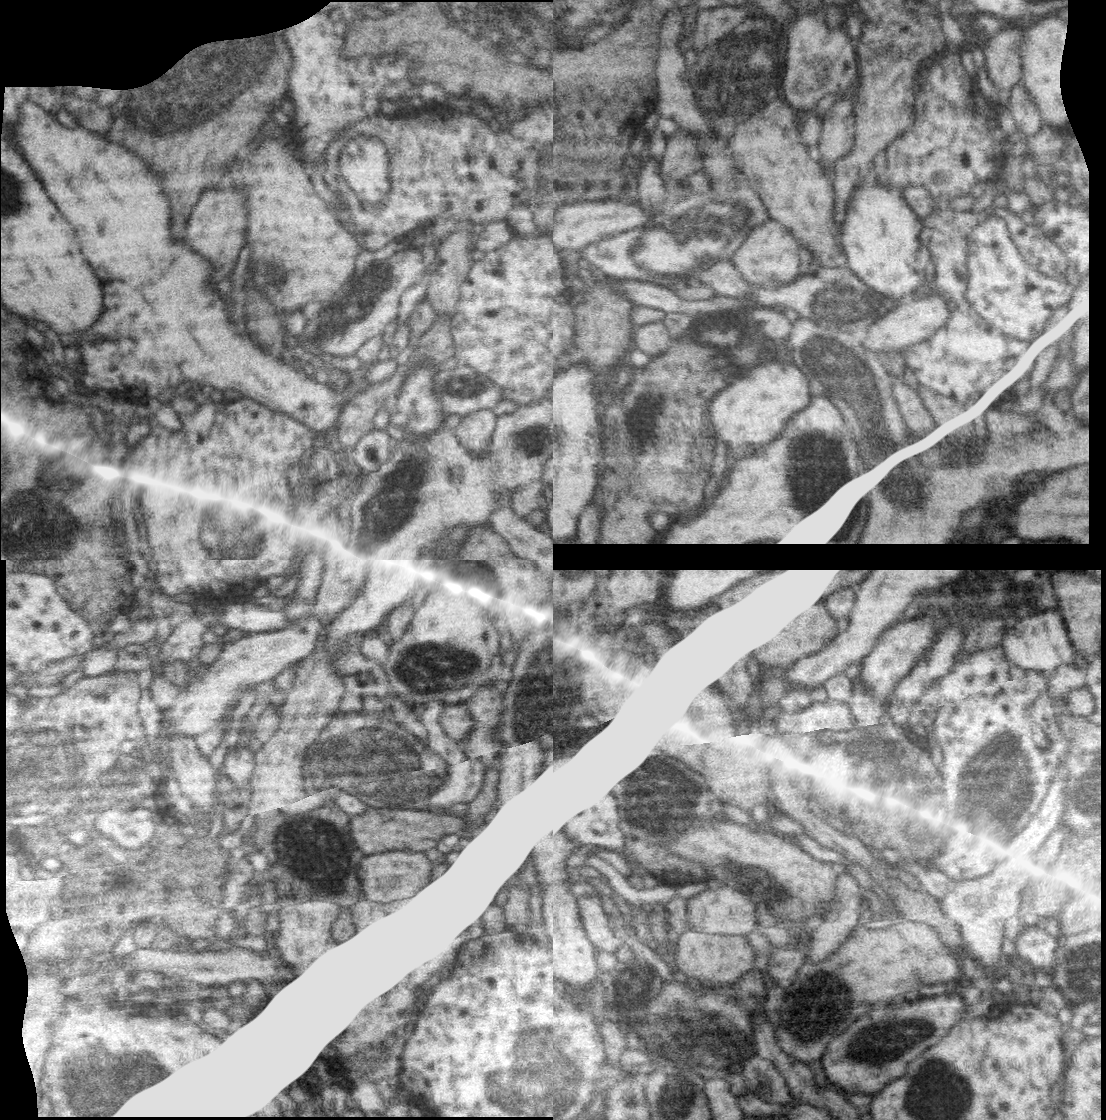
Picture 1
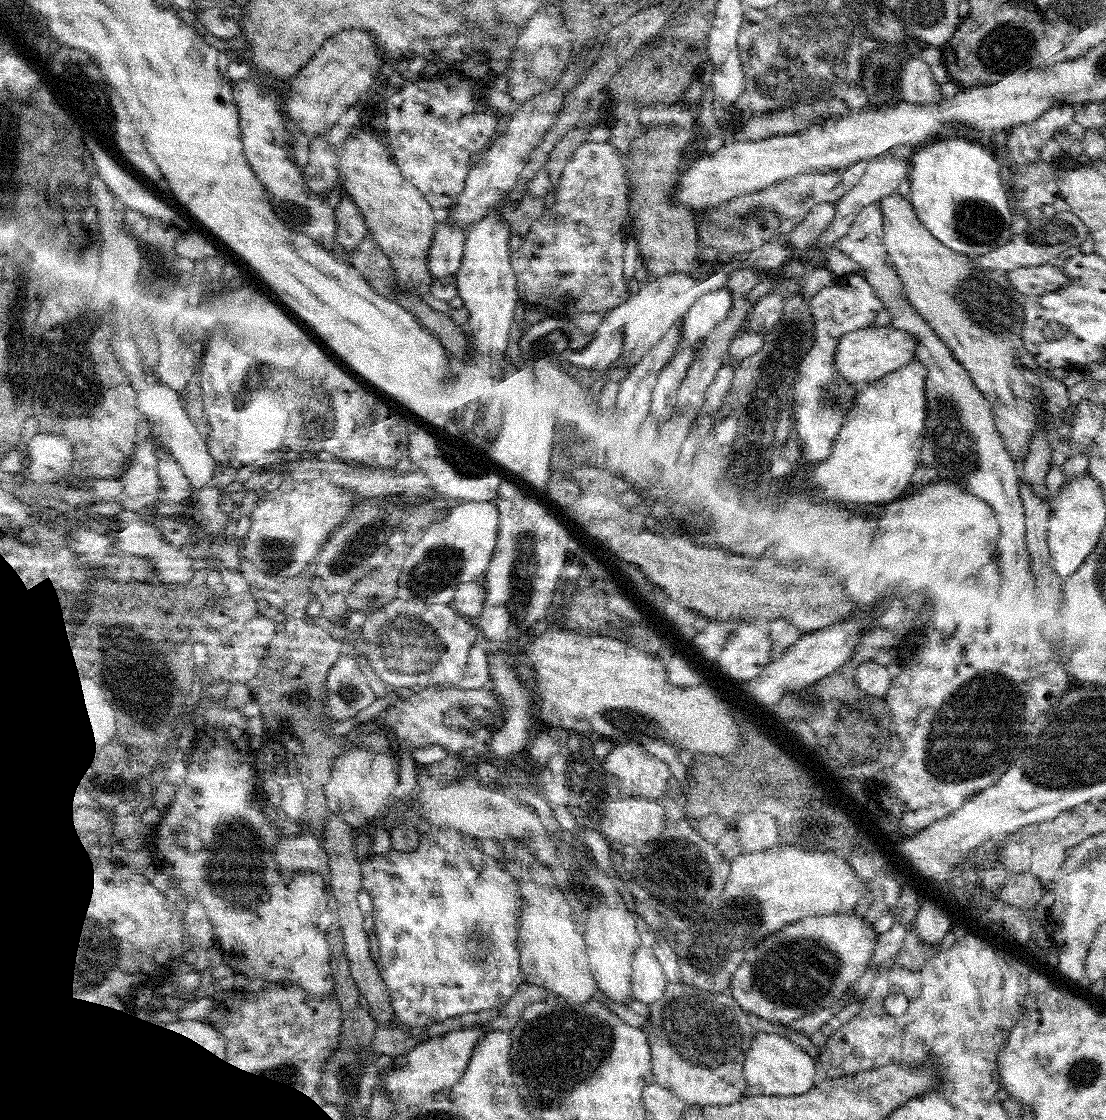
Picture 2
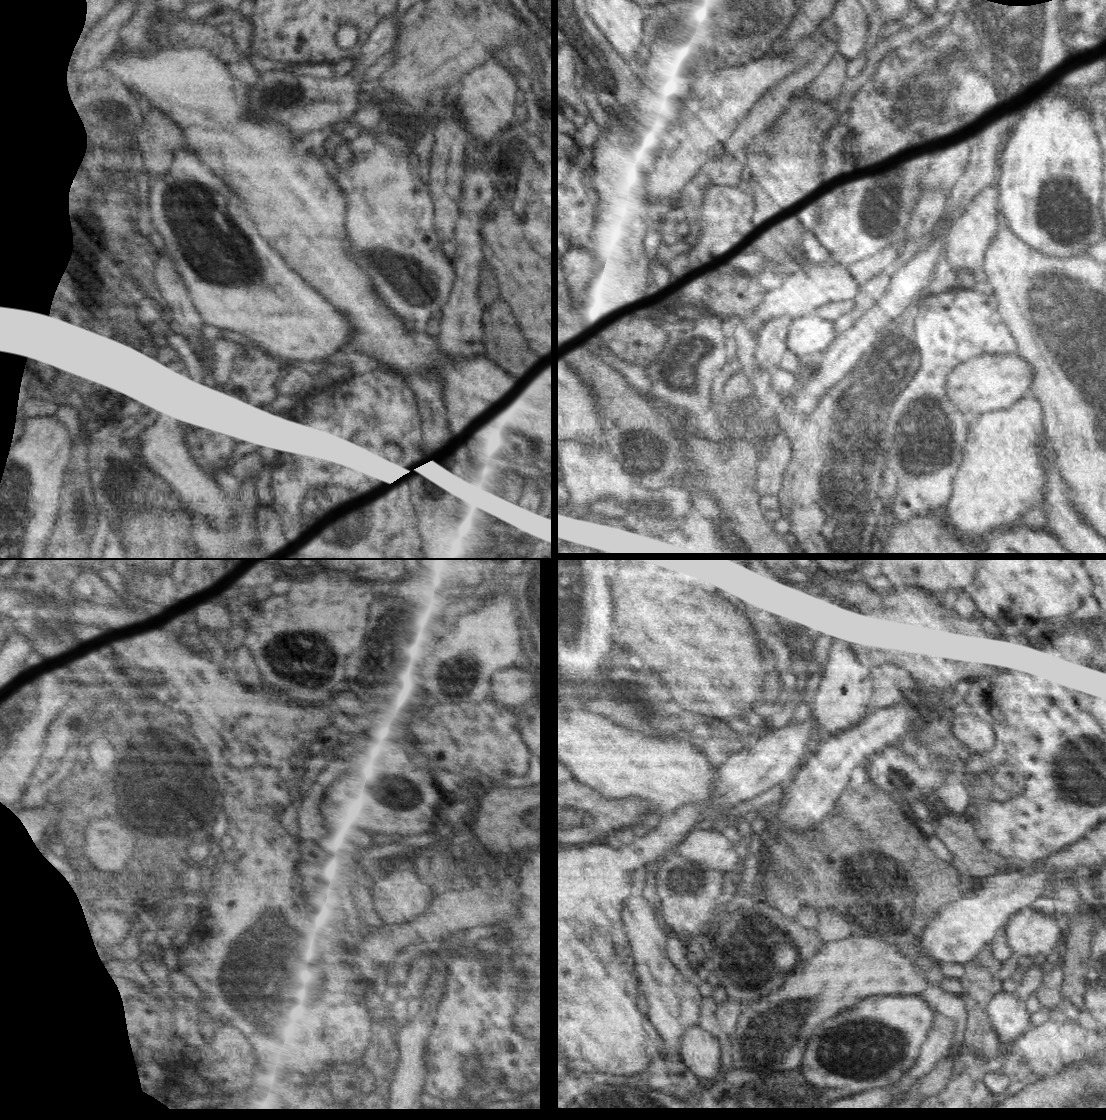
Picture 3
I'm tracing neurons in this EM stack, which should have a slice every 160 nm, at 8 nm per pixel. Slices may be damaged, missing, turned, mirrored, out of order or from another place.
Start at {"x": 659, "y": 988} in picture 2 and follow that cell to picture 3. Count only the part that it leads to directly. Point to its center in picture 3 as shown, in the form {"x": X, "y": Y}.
{"x": 700, "y": 1051}

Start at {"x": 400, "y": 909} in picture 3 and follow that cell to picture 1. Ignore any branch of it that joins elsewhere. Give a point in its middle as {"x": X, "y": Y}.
{"x": 386, "y": 877}

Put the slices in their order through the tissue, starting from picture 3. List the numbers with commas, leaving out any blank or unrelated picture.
3, 2, 1

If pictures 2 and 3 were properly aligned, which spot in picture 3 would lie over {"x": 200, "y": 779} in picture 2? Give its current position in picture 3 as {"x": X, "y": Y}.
{"x": 237, "y": 905}

